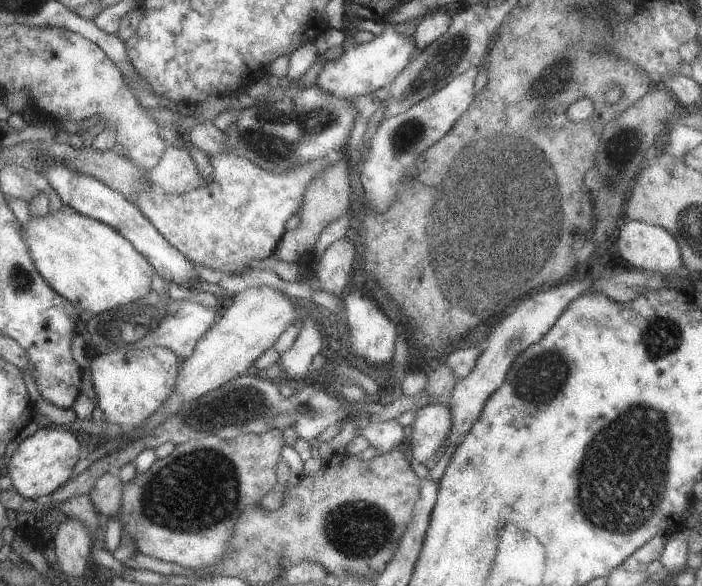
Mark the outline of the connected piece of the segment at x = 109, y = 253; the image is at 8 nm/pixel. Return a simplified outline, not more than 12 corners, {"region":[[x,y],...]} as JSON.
{"region":[[67,207],[28,214],[36,272],[81,322],[151,291],[120,233]]}

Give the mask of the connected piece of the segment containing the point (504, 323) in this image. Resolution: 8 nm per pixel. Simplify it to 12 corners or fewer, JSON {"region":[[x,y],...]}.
{"region":[[592,282],[515,303],[446,401],[457,446],[512,361]]}

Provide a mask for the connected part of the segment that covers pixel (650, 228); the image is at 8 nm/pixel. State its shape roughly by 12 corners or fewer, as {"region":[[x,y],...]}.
{"region":[[660,226],[620,227],[619,256],[655,274],[683,266],[677,241]]}

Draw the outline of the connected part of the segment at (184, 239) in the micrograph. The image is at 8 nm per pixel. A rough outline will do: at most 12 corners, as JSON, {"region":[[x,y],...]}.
{"region":[[181,133],[213,180],[133,205],[187,260],[223,273],[268,258],[308,185],[343,150],[273,173]]}

